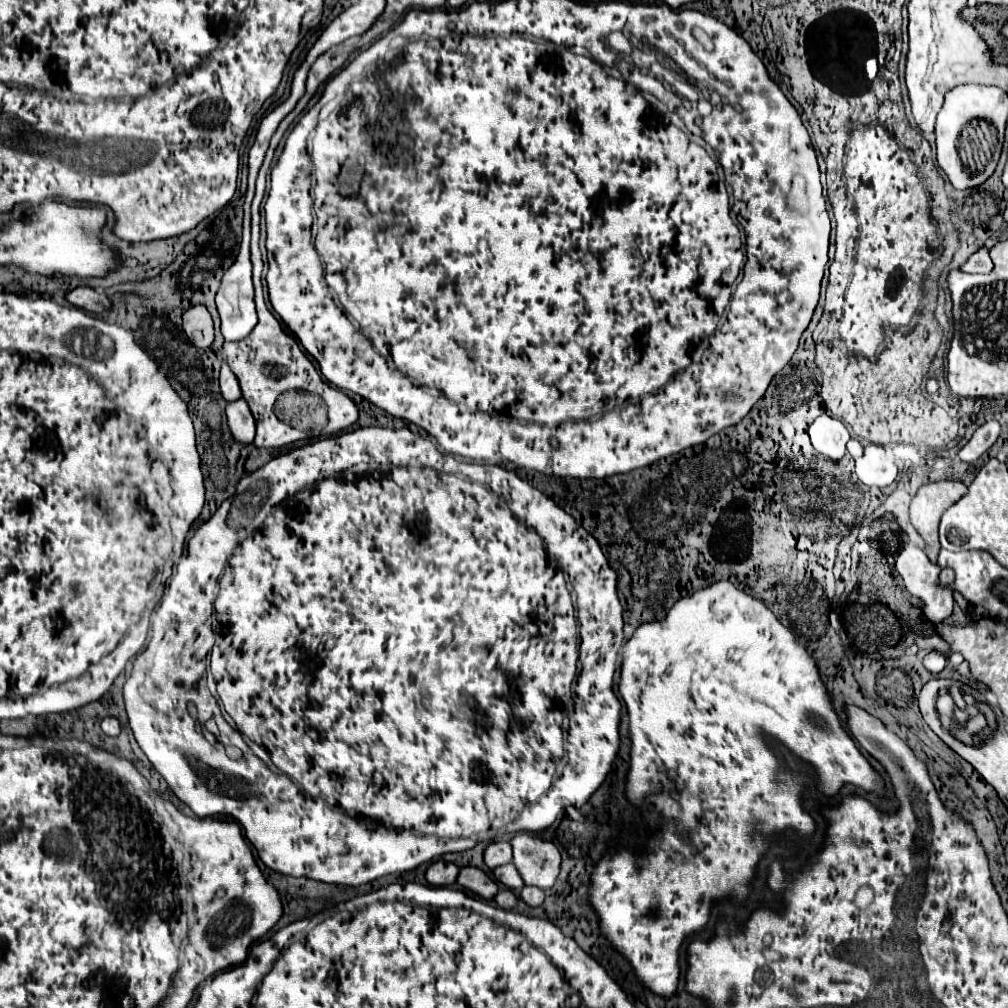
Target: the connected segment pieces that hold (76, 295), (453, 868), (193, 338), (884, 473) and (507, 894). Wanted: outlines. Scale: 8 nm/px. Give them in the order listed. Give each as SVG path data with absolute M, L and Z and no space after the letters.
M78 286L78 288L74 288L72 292L66 294L66 300L68 300L72 306L76 306L76 308L82 308L82 310L86 310L86 312L96 312L96 314L106 312L106 310L110 308L108 296L96 292L96 290L90 288L90 286Z
M436 860L426 870L426 880L432 886L452 886L456 882L456 878L458 878L458 872L460 872L460 868L454 862Z
M190 306L184 312L184 332L188 340L198 346L198 348L208 348L214 342L214 326L212 326L212 316L206 310L206 306Z
M868 444L864 448L864 456L862 458L856 458L856 476L866 486L880 486L882 488L884 486L884 480L888 478L888 482L890 482L890 476L896 476L896 472L898 472L896 464L886 456L884 446L880 446L880 444Z
M500 890L500 892L496 894L494 902L496 902L500 908L504 908L504 910L514 910L516 904L518 904L518 898L514 896L512 890Z

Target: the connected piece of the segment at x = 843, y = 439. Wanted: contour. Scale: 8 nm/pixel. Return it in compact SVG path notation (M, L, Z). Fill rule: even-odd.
M822 414L810 426L810 440L822 456L830 460L840 460L846 454L850 432L842 420Z

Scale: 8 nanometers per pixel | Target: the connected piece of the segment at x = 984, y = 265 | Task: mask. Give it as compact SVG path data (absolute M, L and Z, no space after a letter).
M980 246L964 264L962 264L964 272L978 272L978 274L988 274L992 270L992 260L988 256L988 248Z

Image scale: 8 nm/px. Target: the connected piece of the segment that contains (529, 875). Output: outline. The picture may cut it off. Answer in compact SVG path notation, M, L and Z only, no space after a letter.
M520 832L510 840L510 844L514 850L512 862L526 886L546 890L556 882L560 872L560 852L552 842L530 832Z

